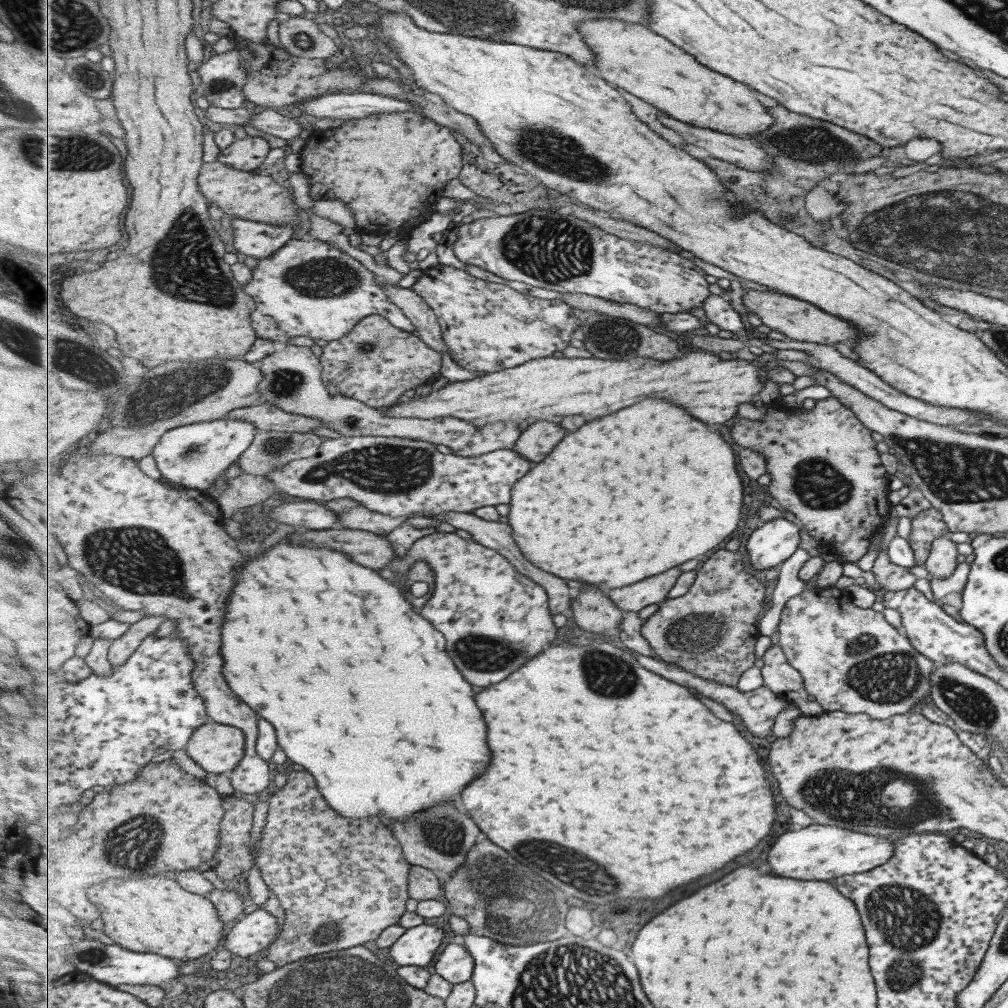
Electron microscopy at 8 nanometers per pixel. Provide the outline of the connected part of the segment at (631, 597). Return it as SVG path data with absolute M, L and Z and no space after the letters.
M676 566L664 573L637 582L637 584L612 589L608 591L608 594L622 611L641 612L646 606L659 605L665 601L682 574L681 568Z

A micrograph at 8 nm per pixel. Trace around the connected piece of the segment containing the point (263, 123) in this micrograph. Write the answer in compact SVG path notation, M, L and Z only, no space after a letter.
M270 108L253 115L249 125L267 134L273 134L274 137L286 140L294 139L303 132L303 126L297 120L282 116Z

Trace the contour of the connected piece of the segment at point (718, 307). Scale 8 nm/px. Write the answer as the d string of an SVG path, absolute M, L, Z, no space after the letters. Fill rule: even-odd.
M712 294L705 301L703 309L713 330L729 331L738 339L745 334L745 324L741 320L741 314L722 295Z

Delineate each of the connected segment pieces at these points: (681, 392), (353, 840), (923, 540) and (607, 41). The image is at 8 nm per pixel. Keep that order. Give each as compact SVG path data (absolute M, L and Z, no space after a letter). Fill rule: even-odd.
M686 347L681 359L657 361L636 357L629 361L611 361L595 357L546 357L525 365L487 373L473 380L451 383L433 390L421 400L384 408L387 416L431 420L453 416L485 426L494 422L521 422L540 420L561 422L564 416L581 414L587 420L615 414L627 406L647 398L665 398L683 406L697 420L707 424L723 424L737 416L741 402L751 402L761 392L763 383L759 368L749 360L723 360L711 352L696 352Z
M307 769L303 771L291 771L287 775L287 783L275 790L268 807L266 824L261 833L259 841L249 844L251 846L251 854L256 855L255 865L261 872L261 878L269 888L271 893L275 893L281 904L286 910L286 920L284 929L280 932L276 940L266 950L267 959L275 963L278 967L283 967L292 962L297 962L309 957L323 956L329 952L339 952L349 948L361 946L371 940L376 941L381 933L390 926L399 925L400 918L408 911L409 894L409 878L412 874L412 863L405 857L404 850L400 841L395 838L393 831L385 826L378 817L369 817L369 819L347 819L341 813L337 813L332 806L325 800L324 794L320 791L320 787L316 783L316 778Z
M933 507L920 511L910 519L910 525L906 541L912 550L914 564L923 566L933 540L951 532L942 521L941 513Z
M589 20L589 22L581 22L578 31L583 35L588 47L596 54L595 67L601 77L673 118L699 128L709 128L723 134L753 139L773 126L774 116L753 96L749 86L745 86L743 82L737 82L729 75L711 70L702 62L697 62L697 59L687 54L683 48L671 44L667 38L659 36L657 31L647 26L625 22L625 20Z

